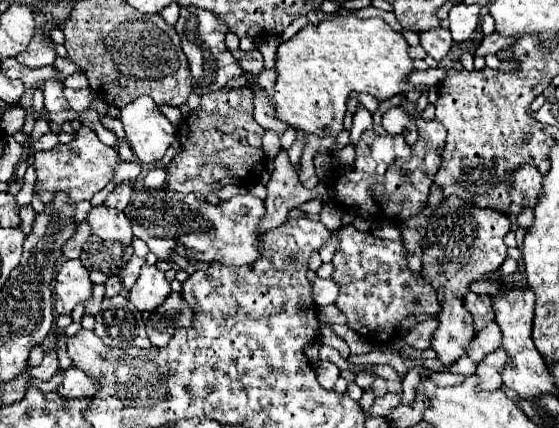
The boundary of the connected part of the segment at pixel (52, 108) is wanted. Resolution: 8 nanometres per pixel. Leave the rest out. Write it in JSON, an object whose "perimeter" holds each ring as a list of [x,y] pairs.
{"perimeter":[[[47,80],[43,86],[43,96],[45,96],[45,108],[49,112],[61,112],[69,110],[69,104],[63,96],[63,82],[61,80]]]}

